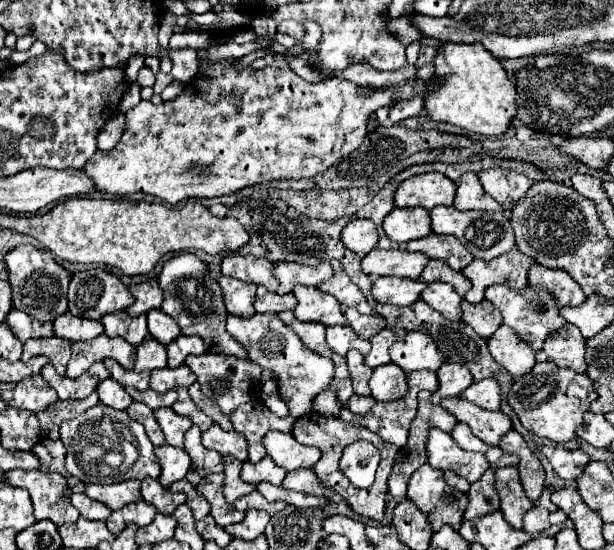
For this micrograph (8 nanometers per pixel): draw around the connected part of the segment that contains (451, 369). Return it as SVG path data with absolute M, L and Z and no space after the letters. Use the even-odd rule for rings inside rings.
M444 362L436 374L438 374L440 388L432 394L430 398L432 404L440 404L440 400L446 396L458 396L472 384L470 370L458 362Z

